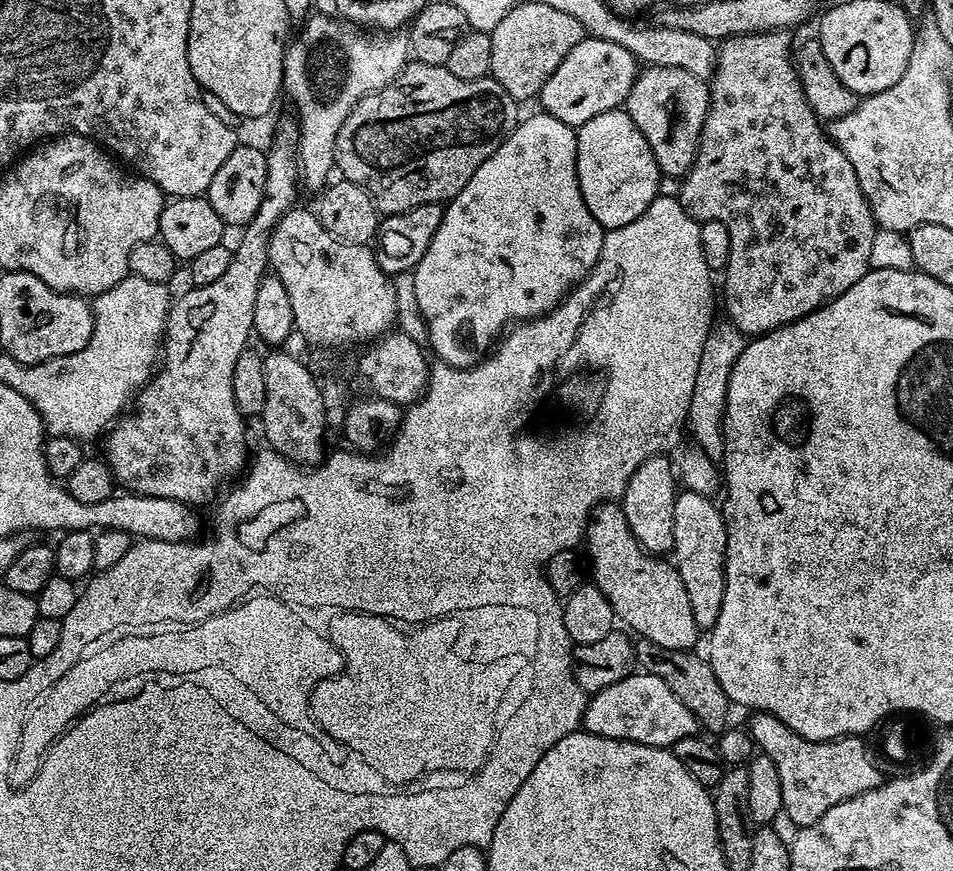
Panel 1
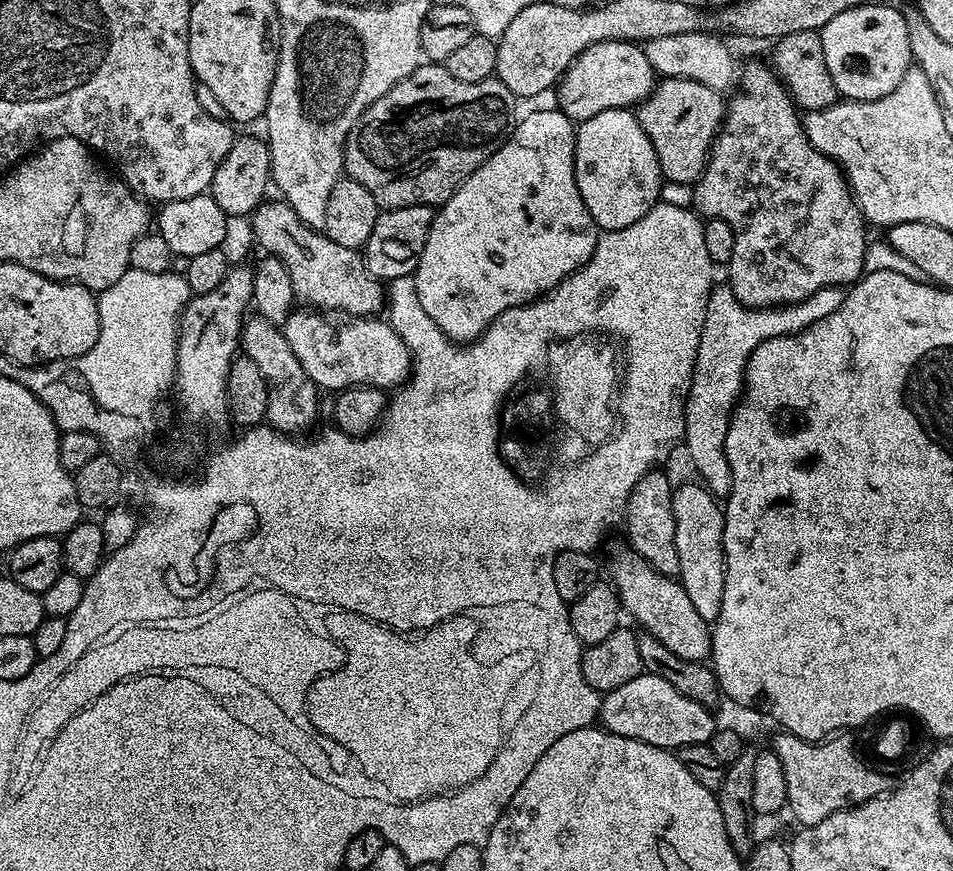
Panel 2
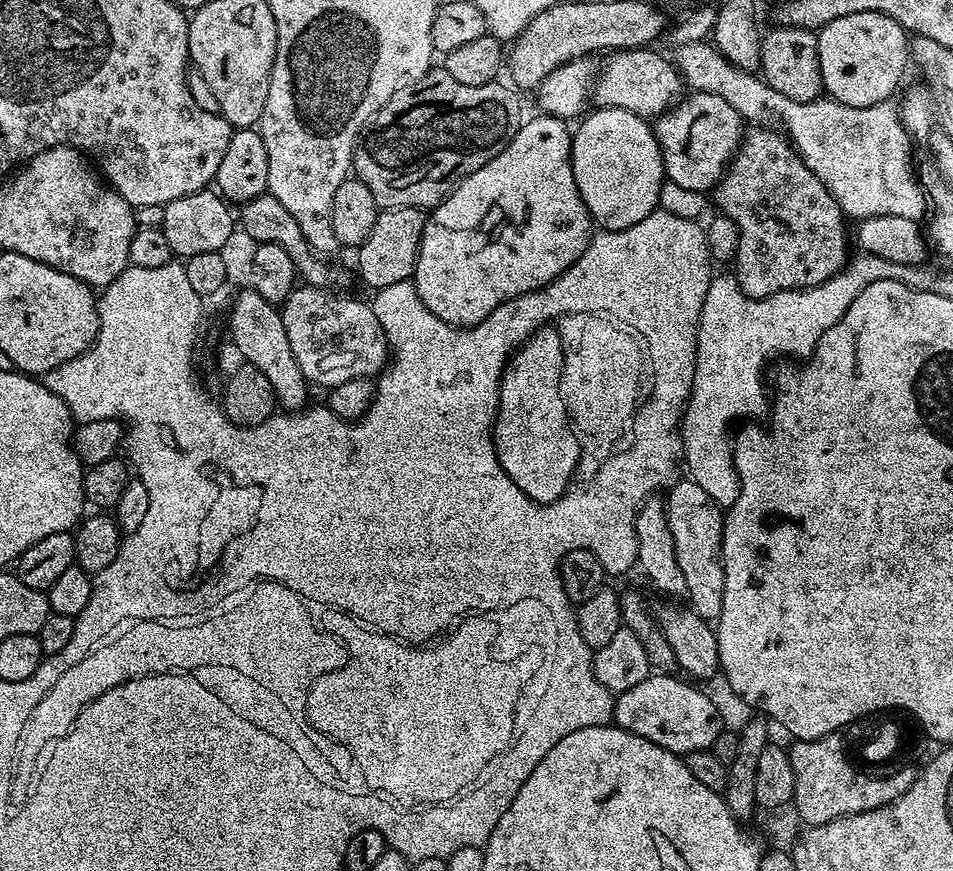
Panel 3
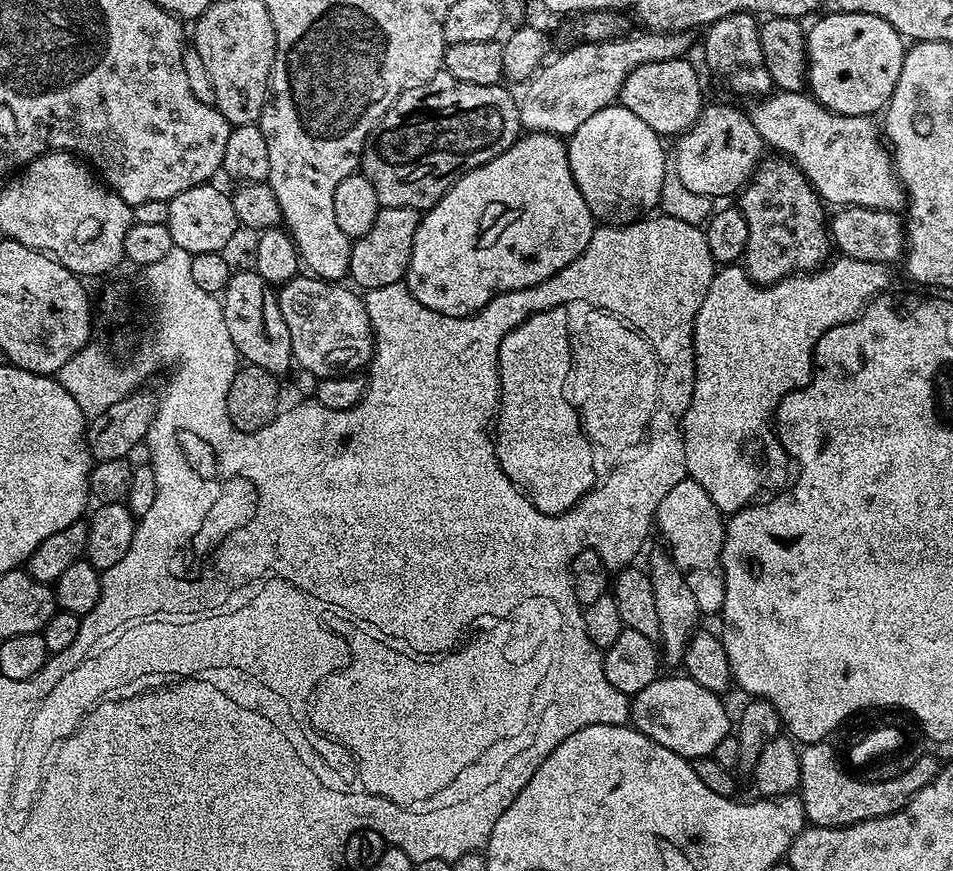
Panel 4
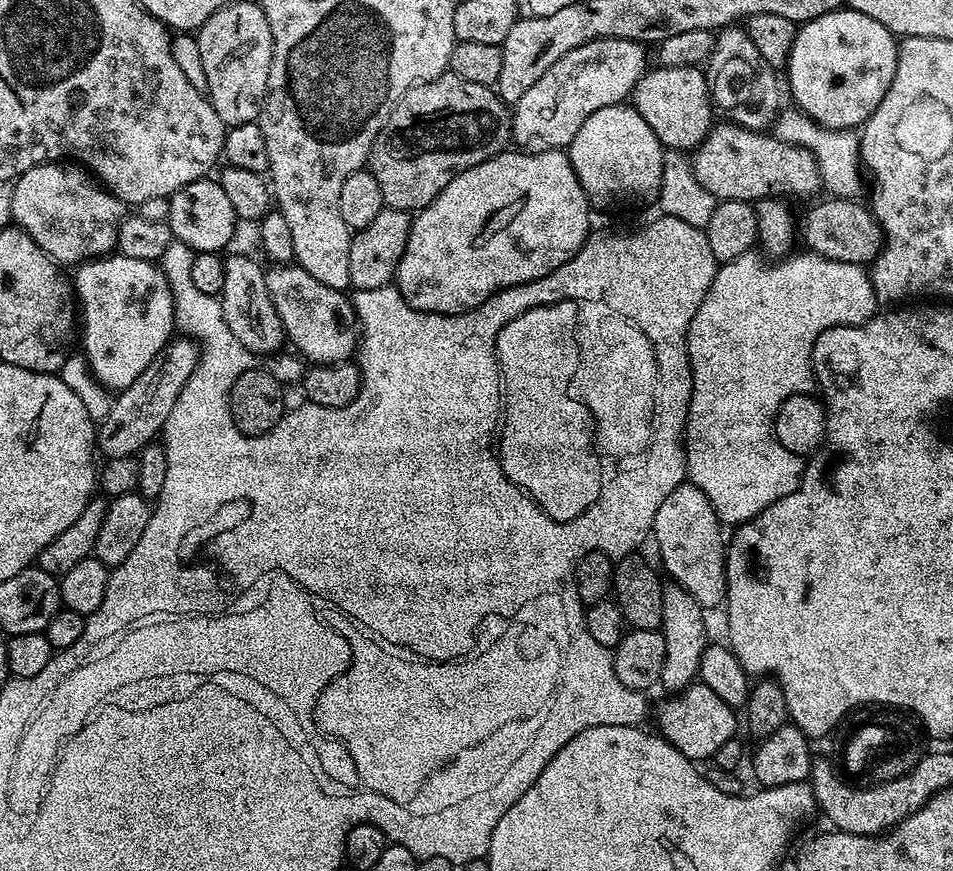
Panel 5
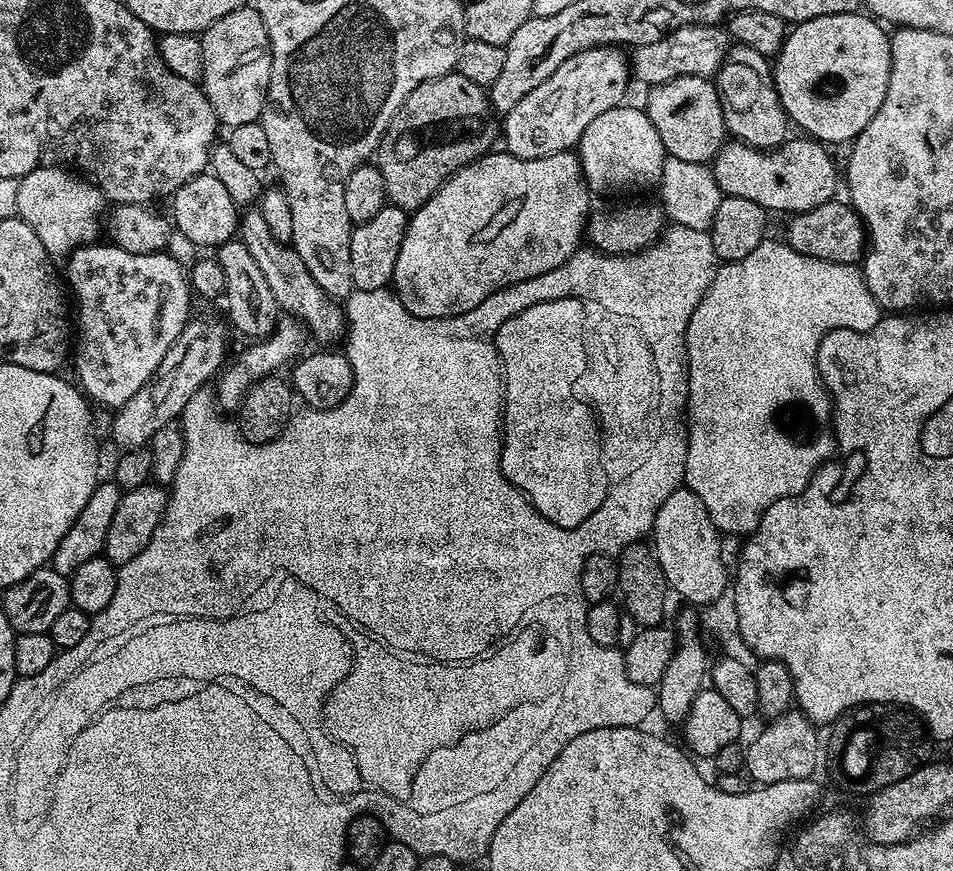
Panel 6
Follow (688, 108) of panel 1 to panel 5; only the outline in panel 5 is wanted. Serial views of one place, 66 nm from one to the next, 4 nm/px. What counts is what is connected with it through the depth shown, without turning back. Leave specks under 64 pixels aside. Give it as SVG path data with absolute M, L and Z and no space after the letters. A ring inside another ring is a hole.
M731 122L713 123L708 137L691 153L694 178L714 194L717 202L721 200L746 200L759 202L769 198L793 198L792 196L812 196L821 191L820 171L818 162L810 150L802 146L794 146L776 139L772 134L752 132Z

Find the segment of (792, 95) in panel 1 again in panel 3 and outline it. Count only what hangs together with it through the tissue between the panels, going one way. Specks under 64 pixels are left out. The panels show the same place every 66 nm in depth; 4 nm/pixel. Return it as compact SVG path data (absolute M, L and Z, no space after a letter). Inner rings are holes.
M756 126L741 139L740 146L737 148L731 164L728 165L728 171L725 172L724 177L720 179L719 184L717 184L714 189L714 197L715 196L716 204L720 207L717 209L719 209L723 215L728 216L734 221L740 231L738 254L734 261L734 267L736 267L736 269L734 269L734 275L738 282L738 286L750 298L766 298L770 294L778 294L779 292L790 290L791 288L818 286L822 282L826 282L830 278L834 278L838 275L850 259L850 251L848 252L848 244L850 248L850 224L843 210L838 206L838 202L833 198L829 188L810 171L806 166L806 162L802 162L802 158L796 153L796 149L792 147L788 137L781 134L779 131L769 130L764 126Z

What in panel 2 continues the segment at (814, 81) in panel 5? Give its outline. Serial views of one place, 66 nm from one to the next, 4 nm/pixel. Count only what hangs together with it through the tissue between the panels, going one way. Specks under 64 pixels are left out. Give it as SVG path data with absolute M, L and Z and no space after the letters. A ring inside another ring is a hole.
M866 2L857 8L842 10L838 18L830 18L819 31L822 54L826 54L826 70L834 78L834 86L841 97L849 100L877 100L913 67L910 34L906 34L906 15L888 4Z

